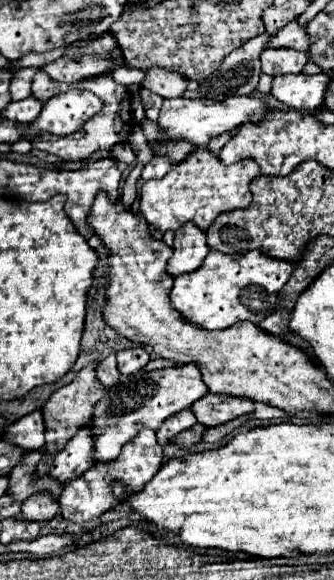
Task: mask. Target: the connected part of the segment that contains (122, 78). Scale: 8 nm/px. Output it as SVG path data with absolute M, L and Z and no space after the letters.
M119 66L115 68L113 72L109 72L111 78L123 86L131 86L131 84L141 84L143 78L145 78L145 72L143 70L137 70L137 68L127 68L127 66Z

